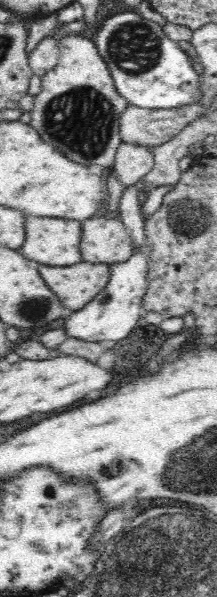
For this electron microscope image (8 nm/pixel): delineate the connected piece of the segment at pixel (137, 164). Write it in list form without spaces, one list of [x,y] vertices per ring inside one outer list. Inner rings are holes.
[[[122,141],[117,147],[114,165],[110,169],[121,184],[131,187],[144,179],[153,165],[153,152],[147,150],[147,147]]]

